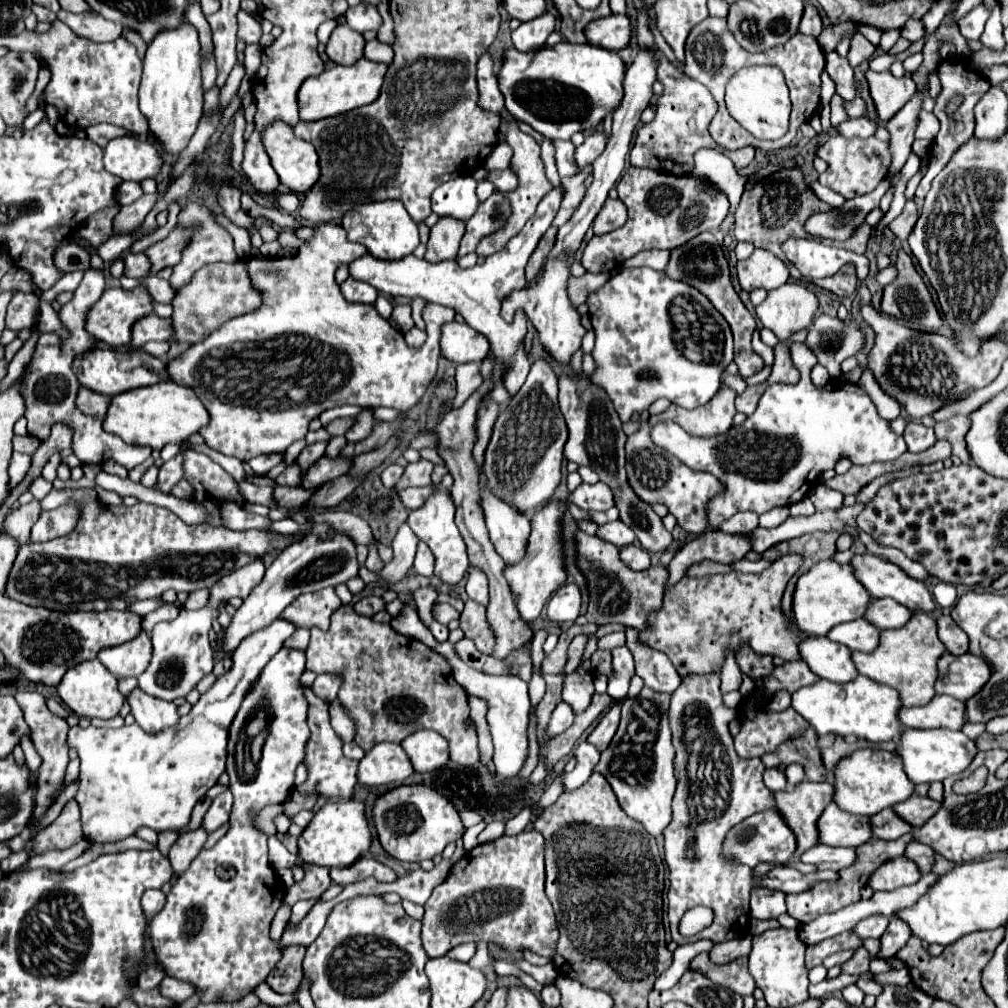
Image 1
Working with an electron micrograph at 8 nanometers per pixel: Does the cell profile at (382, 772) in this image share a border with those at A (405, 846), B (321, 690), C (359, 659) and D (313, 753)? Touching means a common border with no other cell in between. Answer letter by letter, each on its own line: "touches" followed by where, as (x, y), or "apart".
A: touches (399, 784)
B: apart
C: touches (380, 742)
D: touches (356, 772)

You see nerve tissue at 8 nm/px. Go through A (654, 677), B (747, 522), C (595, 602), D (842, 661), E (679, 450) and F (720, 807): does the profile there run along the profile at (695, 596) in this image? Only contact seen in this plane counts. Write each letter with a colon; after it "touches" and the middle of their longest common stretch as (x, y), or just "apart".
A: touches (661, 652)
B: apart
C: touches (653, 612)
D: touches (798, 647)
E: apart
F: touches (699, 673)

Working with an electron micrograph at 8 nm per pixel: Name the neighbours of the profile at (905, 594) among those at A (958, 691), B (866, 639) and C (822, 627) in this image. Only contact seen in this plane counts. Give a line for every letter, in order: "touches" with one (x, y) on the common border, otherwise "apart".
A: apart
B: apart
C: touches (860, 581)

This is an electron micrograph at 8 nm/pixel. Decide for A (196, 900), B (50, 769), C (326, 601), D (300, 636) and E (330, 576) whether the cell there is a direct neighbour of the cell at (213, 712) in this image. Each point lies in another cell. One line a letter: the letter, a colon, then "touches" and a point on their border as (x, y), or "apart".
A: touches (228, 733)
B: touches (66, 738)
C: touches (288, 621)
D: touches (288, 638)
E: touches (254, 632)

